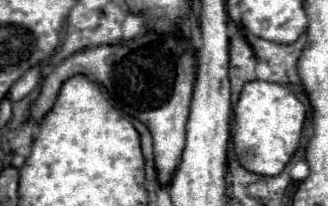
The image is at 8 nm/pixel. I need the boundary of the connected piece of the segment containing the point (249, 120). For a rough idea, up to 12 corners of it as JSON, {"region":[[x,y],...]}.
{"region":[[282,84],[242,88],[238,162],[278,176],[300,144],[304,104]]}

